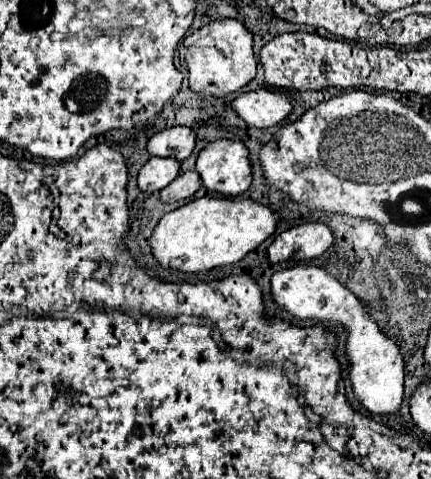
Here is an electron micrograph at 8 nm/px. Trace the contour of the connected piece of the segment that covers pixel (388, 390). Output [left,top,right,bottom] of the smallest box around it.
[271,265,403,415]

